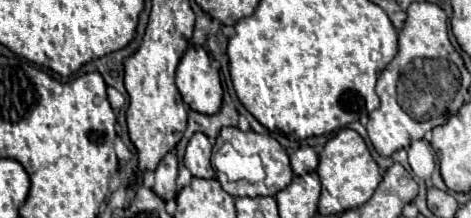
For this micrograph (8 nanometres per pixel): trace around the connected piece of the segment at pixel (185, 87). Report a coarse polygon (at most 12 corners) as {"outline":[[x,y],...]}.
{"outline":[[203,46],[183,54],[177,88],[199,114],[223,104],[219,70]]}

